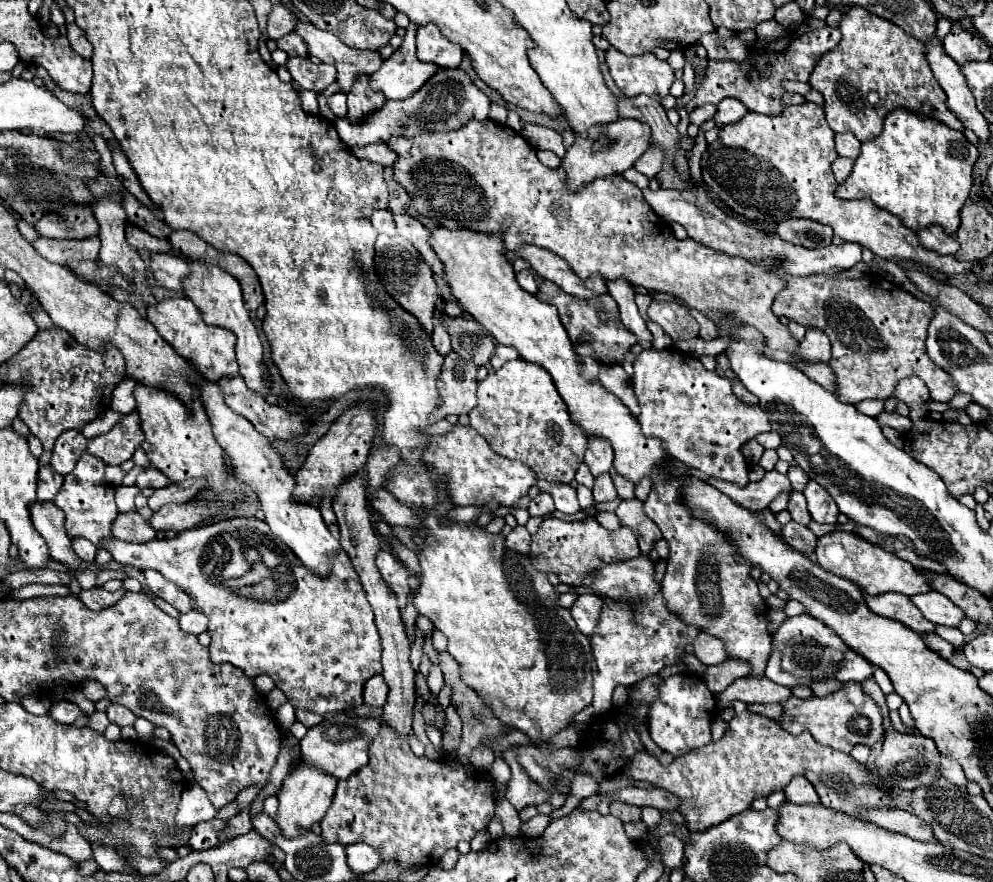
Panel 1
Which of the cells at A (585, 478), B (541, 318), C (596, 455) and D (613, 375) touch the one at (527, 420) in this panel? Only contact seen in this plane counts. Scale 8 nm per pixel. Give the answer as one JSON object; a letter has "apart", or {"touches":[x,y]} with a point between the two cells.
{"A":{"touches":[577,469]},"B":{"touches":[558,392]},"C":{"touches":[585,449]},"D":"apart"}

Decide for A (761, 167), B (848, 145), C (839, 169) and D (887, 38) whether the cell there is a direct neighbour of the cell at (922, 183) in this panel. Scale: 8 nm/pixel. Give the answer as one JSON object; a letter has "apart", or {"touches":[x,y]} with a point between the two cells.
{"A":{"touches":[877,207]},"B":{"touches":[859,152]},"C":{"touches":[849,174]},"D":{"touches":[883,122]}}

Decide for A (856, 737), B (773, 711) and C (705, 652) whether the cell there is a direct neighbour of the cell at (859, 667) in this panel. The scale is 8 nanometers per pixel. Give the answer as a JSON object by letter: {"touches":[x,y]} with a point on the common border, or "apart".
{"A":{"touches":[851,680]},"B":"apart","C":"apart"}

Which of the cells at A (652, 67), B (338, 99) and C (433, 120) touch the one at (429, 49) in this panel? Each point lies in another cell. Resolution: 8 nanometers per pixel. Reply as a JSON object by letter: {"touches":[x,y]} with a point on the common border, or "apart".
{"A":"apart","B":"apart","C":{"touches":[449,68]}}

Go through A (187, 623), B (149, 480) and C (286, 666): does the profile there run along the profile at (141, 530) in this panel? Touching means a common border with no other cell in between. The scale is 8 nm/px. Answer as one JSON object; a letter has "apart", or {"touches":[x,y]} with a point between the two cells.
{"A":"apart","B":"apart","C":{"touches":[133,541]}}

